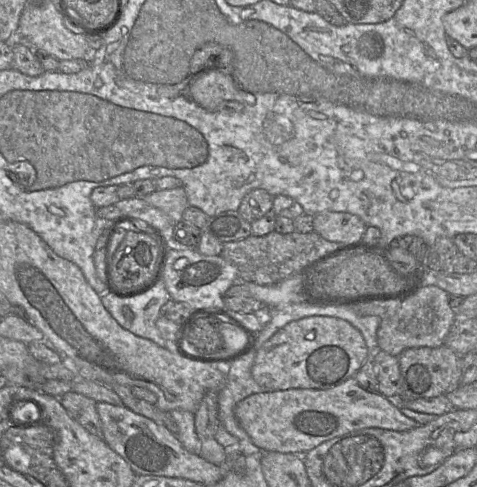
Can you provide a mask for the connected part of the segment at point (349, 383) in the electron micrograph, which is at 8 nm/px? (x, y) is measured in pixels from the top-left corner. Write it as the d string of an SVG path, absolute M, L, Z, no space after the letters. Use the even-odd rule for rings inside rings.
M351 377L345 382L339 384L338 386L335 386L333 388L326 389L326 390L288 389L288 390L281 390L281 391L268 391L268 392L252 394L237 403L237 405L234 408L234 414L237 421L239 422L241 427L246 431L246 433L249 435L254 445L257 446L262 452L280 452L280 453L290 453L295 455L304 455L305 453L317 447L318 445L322 444L323 442L326 442L333 438L336 438L360 429L380 428L380 429L402 432L402 431L408 431L408 430L414 429L420 425L416 421L406 417L400 411L400 409L398 409L395 406L393 399L388 399L377 392L371 393L364 390L362 387L359 386L355 377Z

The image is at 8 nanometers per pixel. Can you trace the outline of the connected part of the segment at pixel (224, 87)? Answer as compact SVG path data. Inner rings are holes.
M206 68L195 75L189 88L191 99L209 112L220 109L230 101L253 104L253 95L241 90L233 81L231 74Z

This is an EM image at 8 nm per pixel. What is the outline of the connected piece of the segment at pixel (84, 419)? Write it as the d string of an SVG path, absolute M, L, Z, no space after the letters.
M69 390L59 399L72 418L91 434L103 438L101 420L95 400L73 390Z

